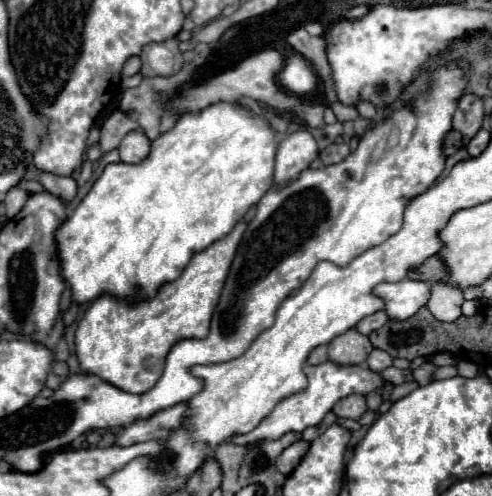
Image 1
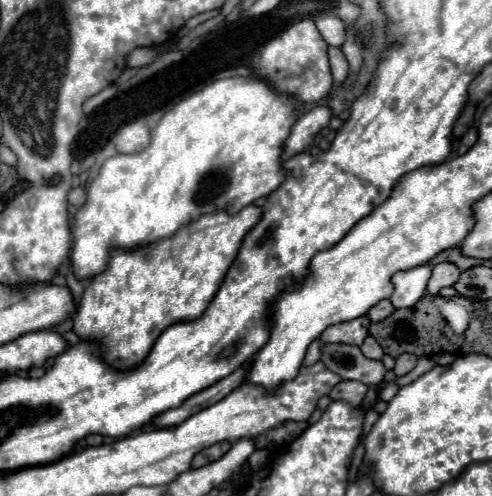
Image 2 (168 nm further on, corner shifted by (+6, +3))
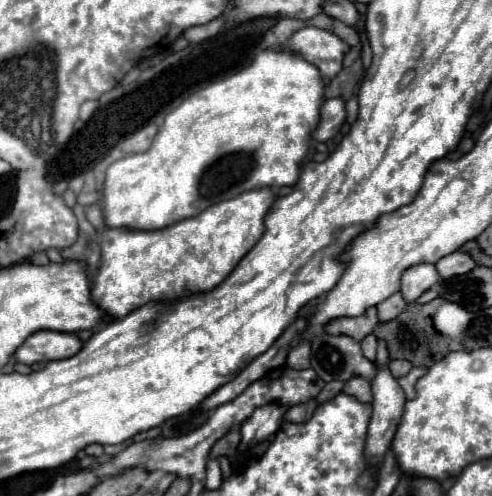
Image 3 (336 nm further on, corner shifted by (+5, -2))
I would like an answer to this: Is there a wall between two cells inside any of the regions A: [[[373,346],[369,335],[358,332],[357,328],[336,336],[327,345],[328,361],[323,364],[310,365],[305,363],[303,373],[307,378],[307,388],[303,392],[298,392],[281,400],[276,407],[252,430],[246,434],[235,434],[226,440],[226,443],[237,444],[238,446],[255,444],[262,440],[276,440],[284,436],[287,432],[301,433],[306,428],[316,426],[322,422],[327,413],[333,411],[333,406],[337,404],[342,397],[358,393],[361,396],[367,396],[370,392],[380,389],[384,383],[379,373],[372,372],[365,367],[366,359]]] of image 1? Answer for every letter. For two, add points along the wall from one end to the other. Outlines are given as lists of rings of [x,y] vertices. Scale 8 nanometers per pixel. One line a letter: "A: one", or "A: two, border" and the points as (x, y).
A: two, border (329, 359), (337, 363), (361, 364), (363, 366)

